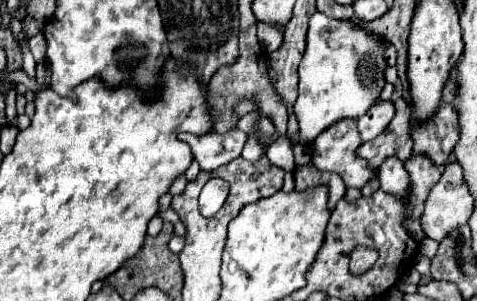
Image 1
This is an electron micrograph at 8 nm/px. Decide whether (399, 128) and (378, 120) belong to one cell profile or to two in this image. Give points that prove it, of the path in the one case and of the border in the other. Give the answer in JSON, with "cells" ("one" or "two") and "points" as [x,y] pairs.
{"cells":"two","points":[[363,142],[368,142],[375,139],[379,135],[383,134],[383,132],[388,128],[388,125],[392,122],[392,119],[395,115],[394,104]]}

